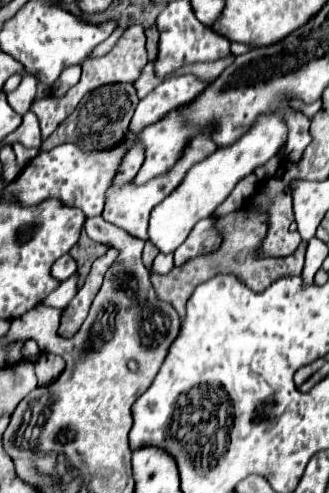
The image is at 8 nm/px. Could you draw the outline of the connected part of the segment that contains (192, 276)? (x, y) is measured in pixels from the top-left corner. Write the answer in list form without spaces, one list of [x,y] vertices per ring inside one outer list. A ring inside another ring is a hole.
[[[243,208],[243,210],[231,212],[223,218],[219,218],[217,228],[221,228],[221,232],[223,232],[223,244],[215,254],[209,254],[203,258],[193,258],[191,262],[187,262],[179,268],[173,268],[165,276],[151,272],[151,282],[153,282],[153,288],[159,296],[159,300],[173,304],[173,308],[179,312],[181,318],[185,314],[185,302],[193,294],[195,286],[199,286],[199,282],[205,282],[207,278],[213,278],[215,274],[223,274],[223,272],[235,274],[251,290],[259,292],[259,290],[265,290],[275,278],[295,276],[295,274],[301,274],[301,270],[303,270],[307,248],[306,241],[302,241],[301,246],[295,250],[295,254],[291,254],[287,258],[257,258],[257,250],[261,246],[261,240],[267,234],[267,214],[261,210],[245,210]]]

